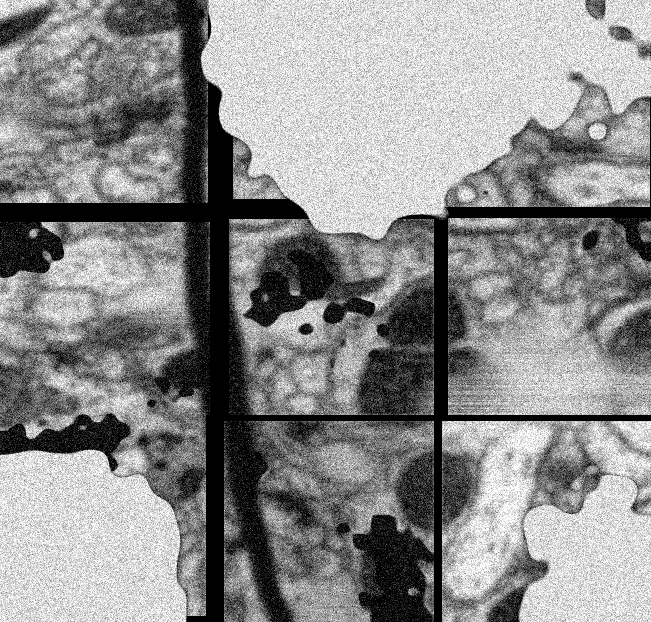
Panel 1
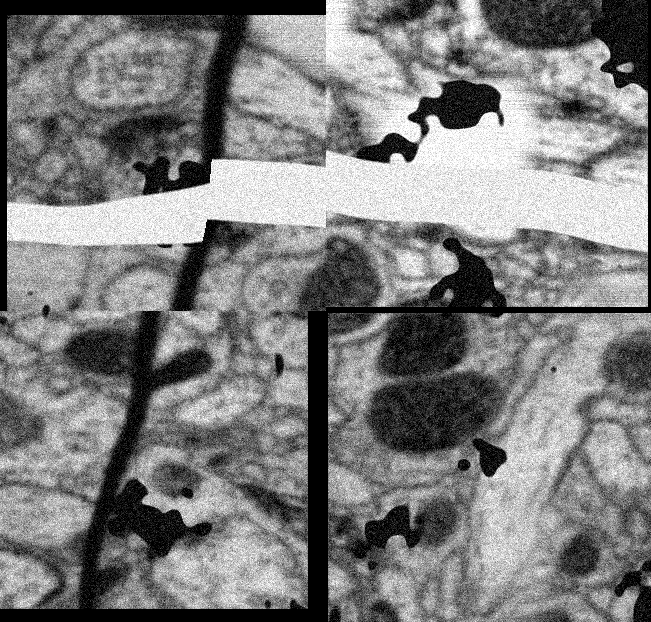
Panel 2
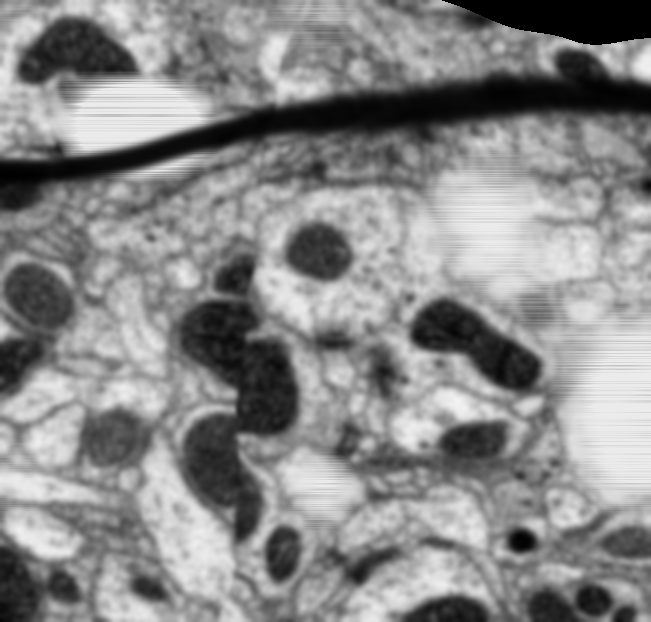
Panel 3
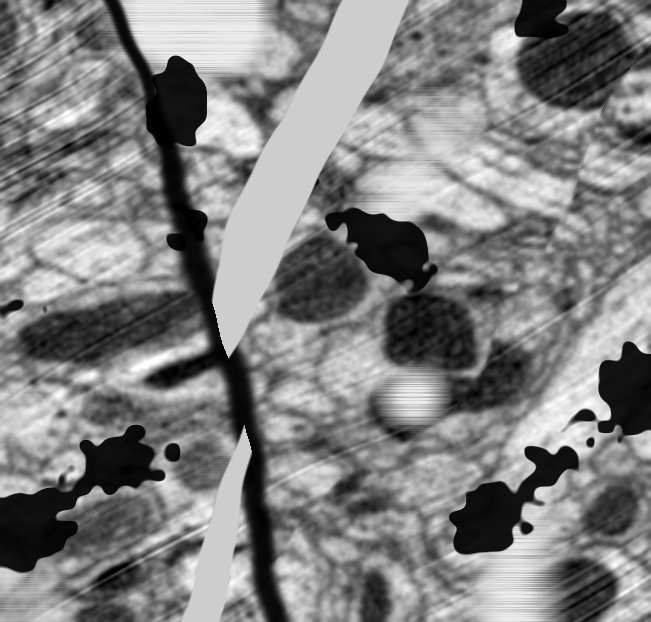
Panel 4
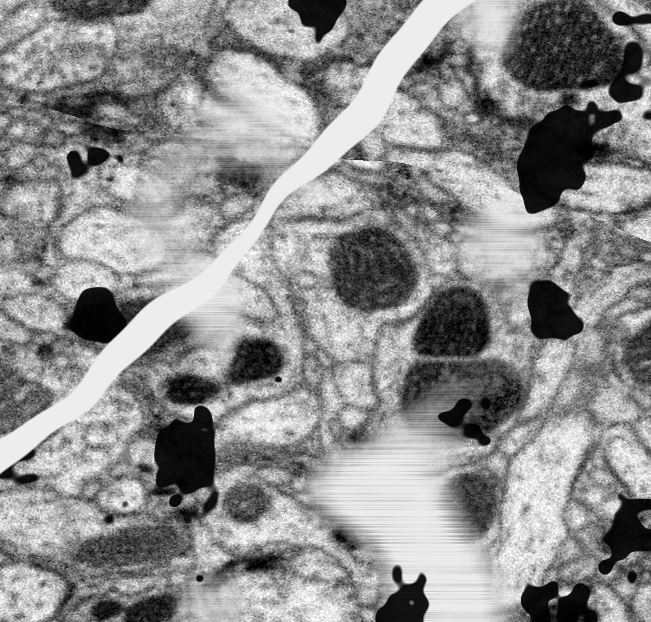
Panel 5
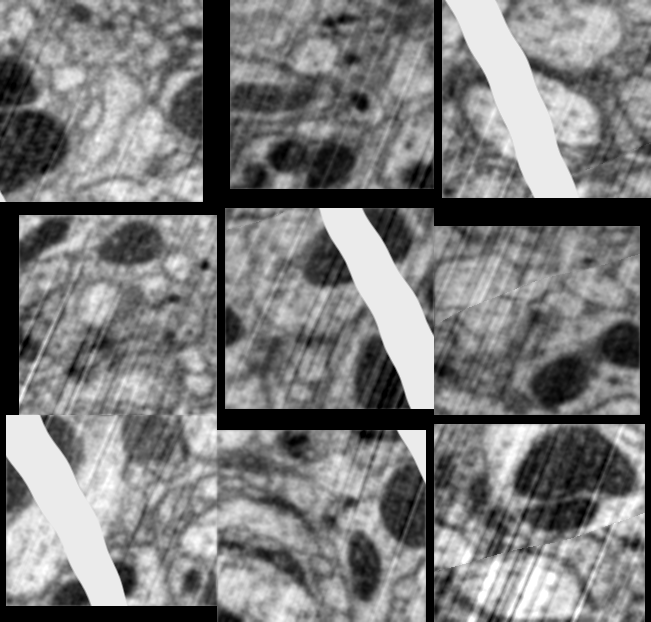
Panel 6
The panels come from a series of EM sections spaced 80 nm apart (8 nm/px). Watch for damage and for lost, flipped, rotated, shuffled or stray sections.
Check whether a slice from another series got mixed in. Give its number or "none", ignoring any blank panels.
none

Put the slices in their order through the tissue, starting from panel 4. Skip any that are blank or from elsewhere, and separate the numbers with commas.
4, 2, 5, 1, 6, 3

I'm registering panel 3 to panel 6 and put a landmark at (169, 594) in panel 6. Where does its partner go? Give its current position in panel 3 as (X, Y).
(80, 592)

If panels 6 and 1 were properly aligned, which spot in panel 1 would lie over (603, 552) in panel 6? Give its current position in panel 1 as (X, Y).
(533, 152)

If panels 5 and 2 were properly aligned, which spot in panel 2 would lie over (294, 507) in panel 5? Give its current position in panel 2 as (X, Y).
(224, 488)

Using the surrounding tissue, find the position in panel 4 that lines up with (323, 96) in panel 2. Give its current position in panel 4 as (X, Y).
(257, 119)

